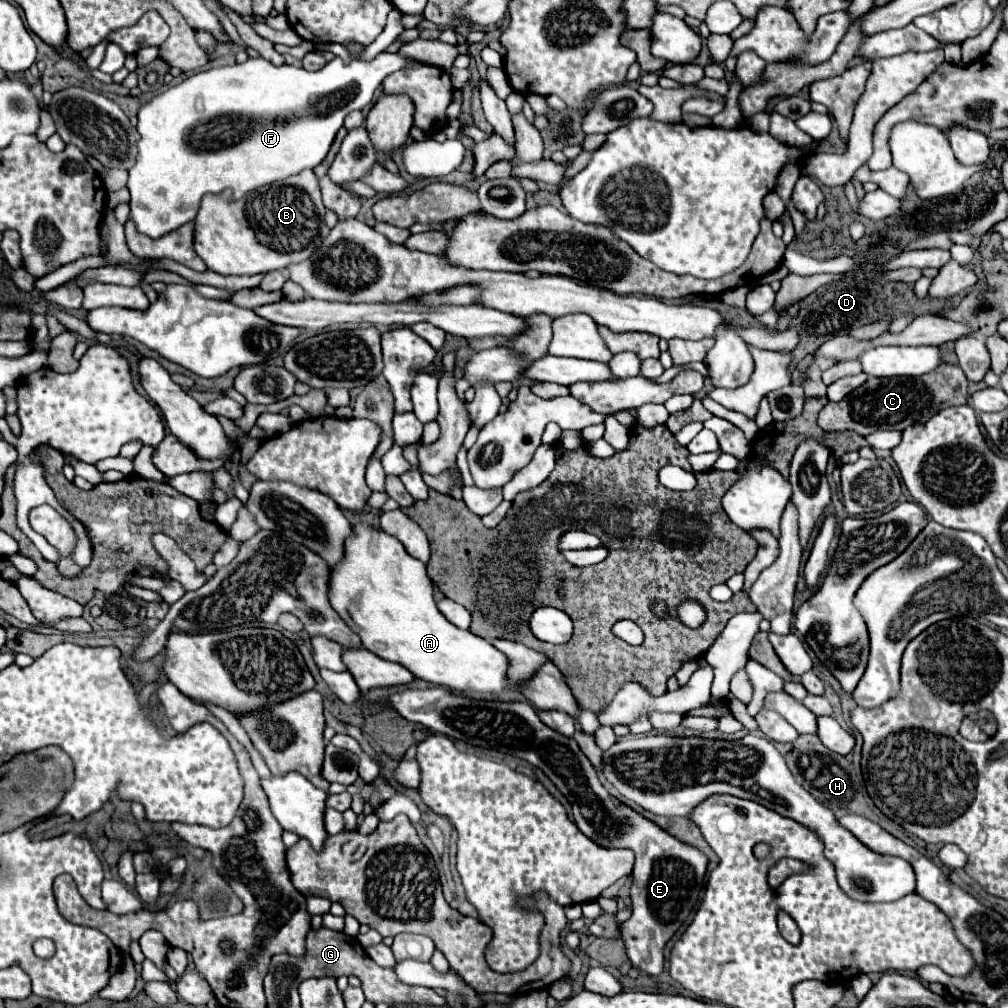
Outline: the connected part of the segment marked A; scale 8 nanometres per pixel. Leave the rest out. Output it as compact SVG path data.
M362 523L354 527L352 539L348 539L348 555L344 555L344 563L332 569L330 603L346 625L362 639L364 649L386 661L404 665L418 679L440 685L454 695L464 697L470 697L472 693L494 697L508 689L508 657L496 651L492 643L472 635L472 631L456 629L436 607L434 583L426 575L426 565L408 555L398 539L380 529L372 529Z

